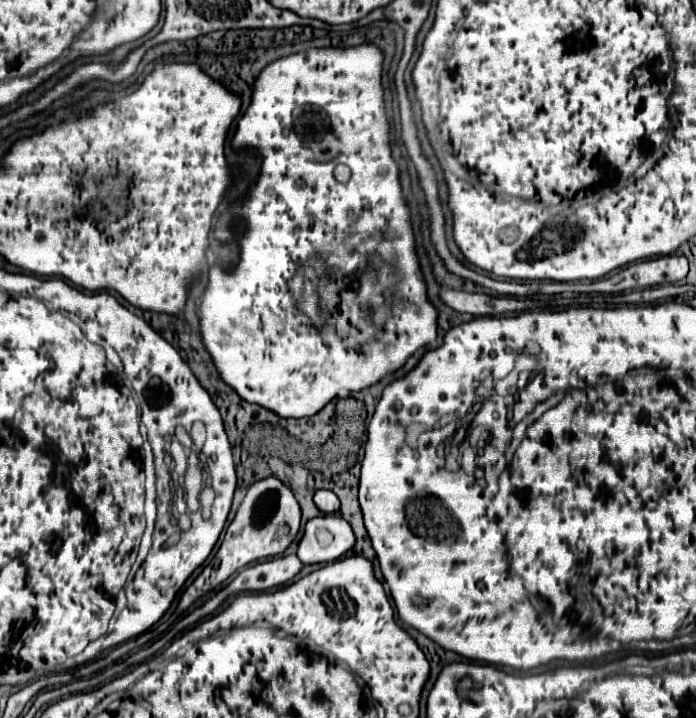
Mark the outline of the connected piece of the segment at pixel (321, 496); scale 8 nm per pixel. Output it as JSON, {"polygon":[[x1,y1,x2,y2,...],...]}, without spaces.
{"polygon":[[318,490,314,494,314,502,324,514,334,514,338,510,338,506,340,506,338,496,334,492,330,492,330,490]]}

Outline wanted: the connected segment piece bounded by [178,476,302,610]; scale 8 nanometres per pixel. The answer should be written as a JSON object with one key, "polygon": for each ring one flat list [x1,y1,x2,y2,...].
{"polygon":[[270,476,264,480,254,482,248,492,244,502,240,504,234,520,226,528,224,540,216,556,210,560,210,564,202,570,202,574,184,590,180,596,180,606,190,608,198,598,206,596,214,588,218,588,224,580,228,580,234,572,242,570,250,562,266,560,272,556,280,556,298,536,300,532,300,520,302,520,302,510,300,504,296,502,294,494,290,492,288,486,284,486,278,478]]}

